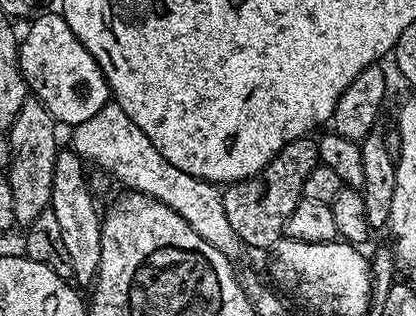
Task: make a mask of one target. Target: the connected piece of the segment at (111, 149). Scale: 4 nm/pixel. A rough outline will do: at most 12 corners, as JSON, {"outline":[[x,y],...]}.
{"outline":[[119,104],[74,125],[73,151],[244,251],[220,185],[161,158]]}

